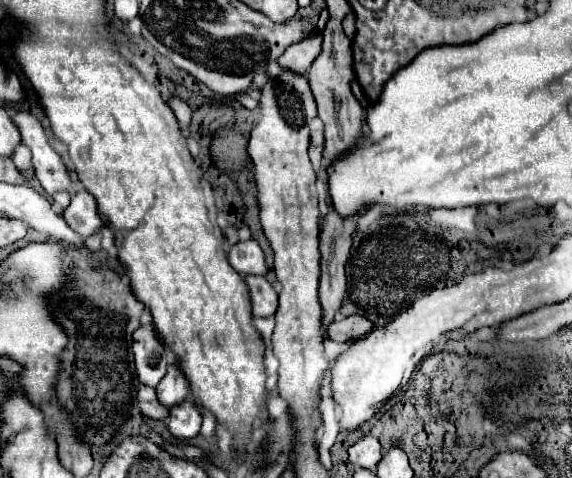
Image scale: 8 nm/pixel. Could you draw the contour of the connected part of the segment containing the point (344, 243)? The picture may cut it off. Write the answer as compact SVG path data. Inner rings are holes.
M327 196L327 216L323 218L323 224L321 224L321 234L319 234L319 240L321 240L321 286L319 286L319 298L321 298L321 304L323 304L323 310L325 310L325 318L323 318L323 330L331 324L337 308L341 306L343 298L345 298L345 262L349 258L349 250L351 250L351 238L353 238L353 232L355 232L355 224L357 220L367 212L367 210L361 210L359 214L353 214L351 218L339 218L339 214L335 212L335 208L331 206L331 200Z

